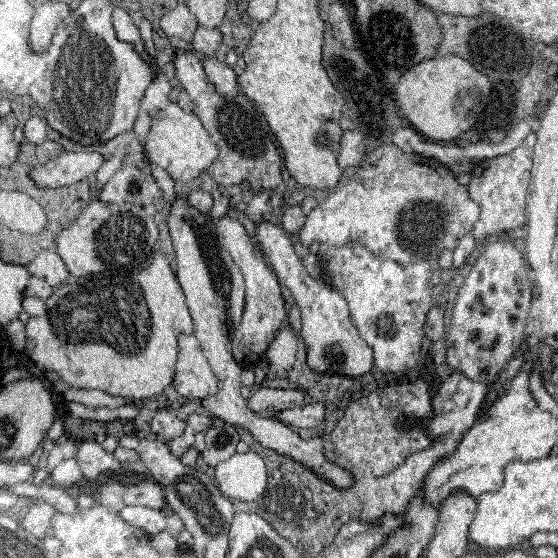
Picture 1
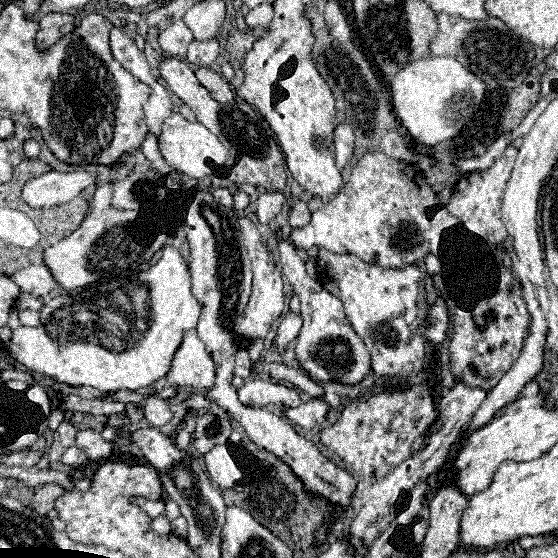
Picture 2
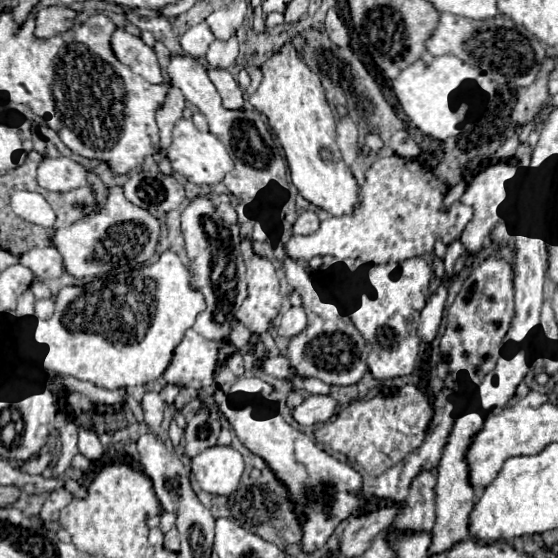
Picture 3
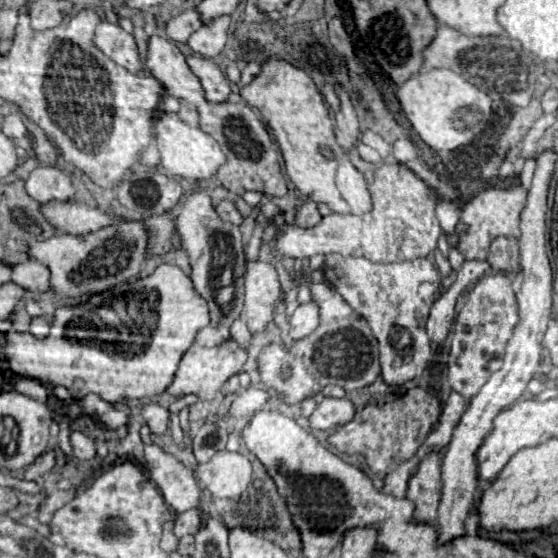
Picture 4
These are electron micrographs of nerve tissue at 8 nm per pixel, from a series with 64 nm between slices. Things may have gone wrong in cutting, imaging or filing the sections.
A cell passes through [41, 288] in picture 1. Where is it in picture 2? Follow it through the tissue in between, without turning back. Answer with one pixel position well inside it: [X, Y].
[25, 302]

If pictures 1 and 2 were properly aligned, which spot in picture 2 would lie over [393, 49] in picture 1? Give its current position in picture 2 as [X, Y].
[391, 43]

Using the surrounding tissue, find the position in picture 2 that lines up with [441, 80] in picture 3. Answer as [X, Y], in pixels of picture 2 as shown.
[436, 82]

